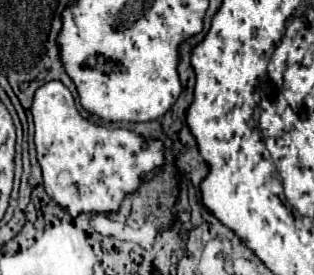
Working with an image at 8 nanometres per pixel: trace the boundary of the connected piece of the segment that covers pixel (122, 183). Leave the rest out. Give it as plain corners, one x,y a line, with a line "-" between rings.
58,80
46,82
40,86
34,94
34,102
30,108
34,116
34,144
38,152
38,164
42,168
42,178
44,178
44,190
50,196
50,200
60,206
64,212
70,216
78,216
82,212
94,212
94,214
108,214
108,212
118,212
122,200
128,194
134,194
146,180
146,176
164,166
164,144
162,140
148,140
132,130
124,128
104,128
104,126
94,126
90,120
82,118
80,112
76,110
74,96
72,92

